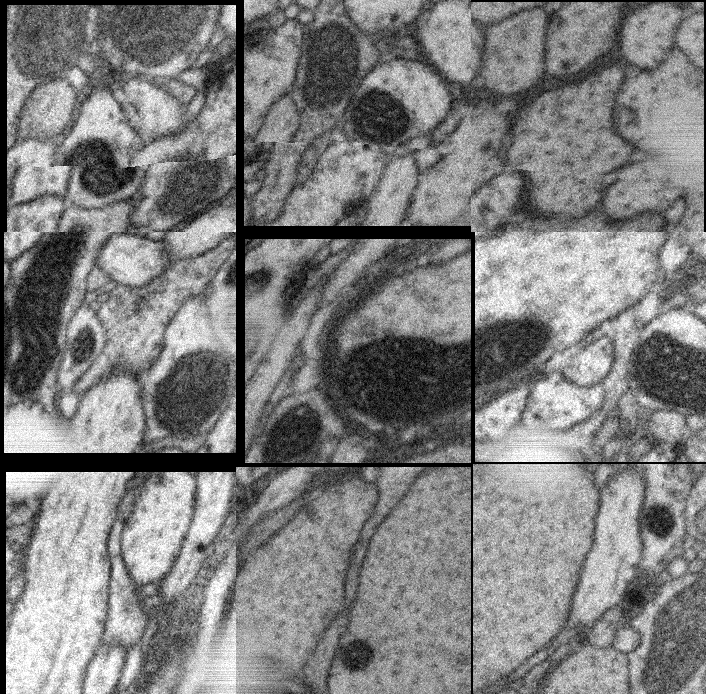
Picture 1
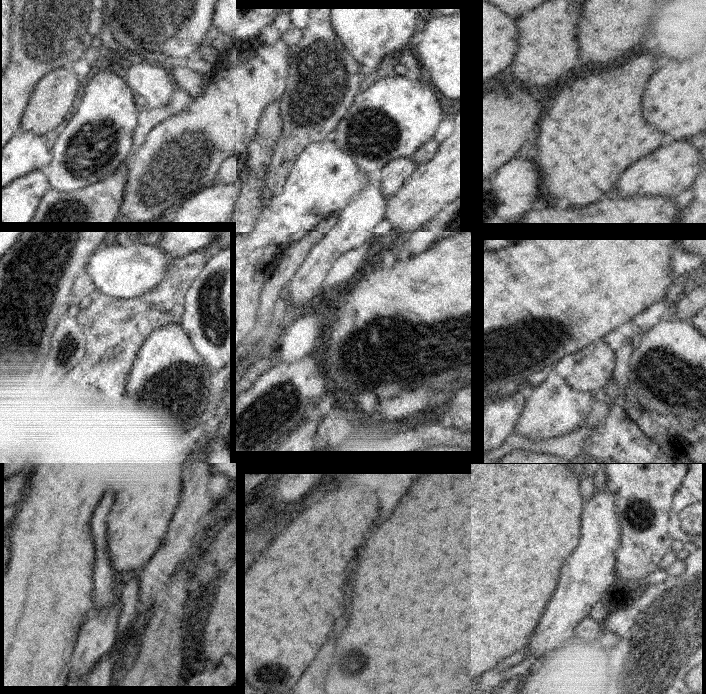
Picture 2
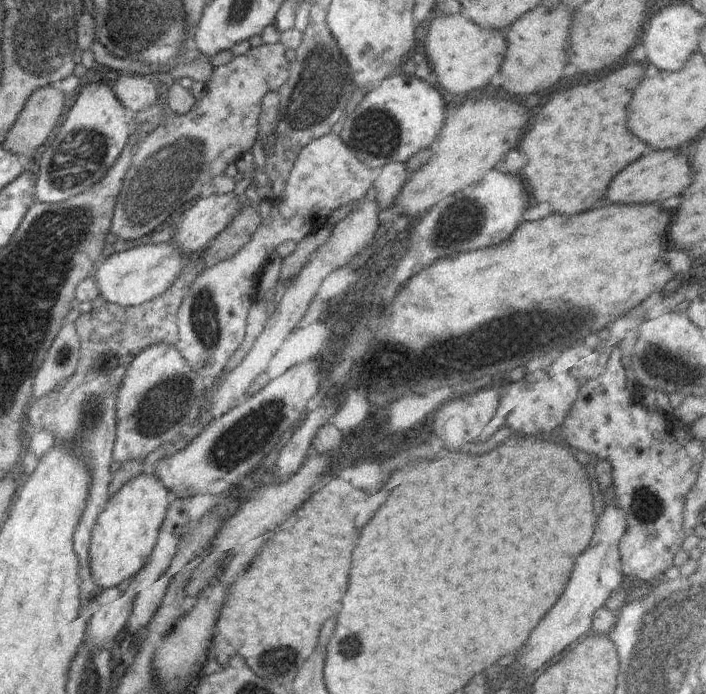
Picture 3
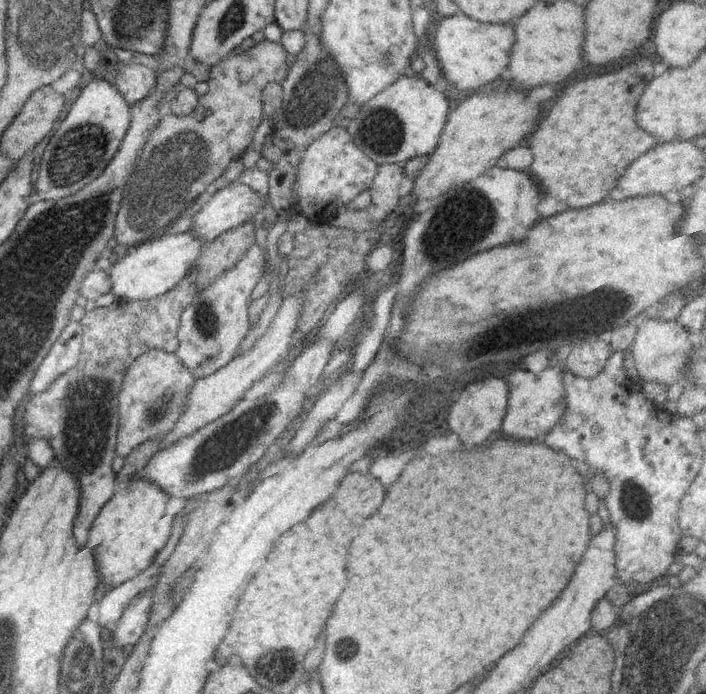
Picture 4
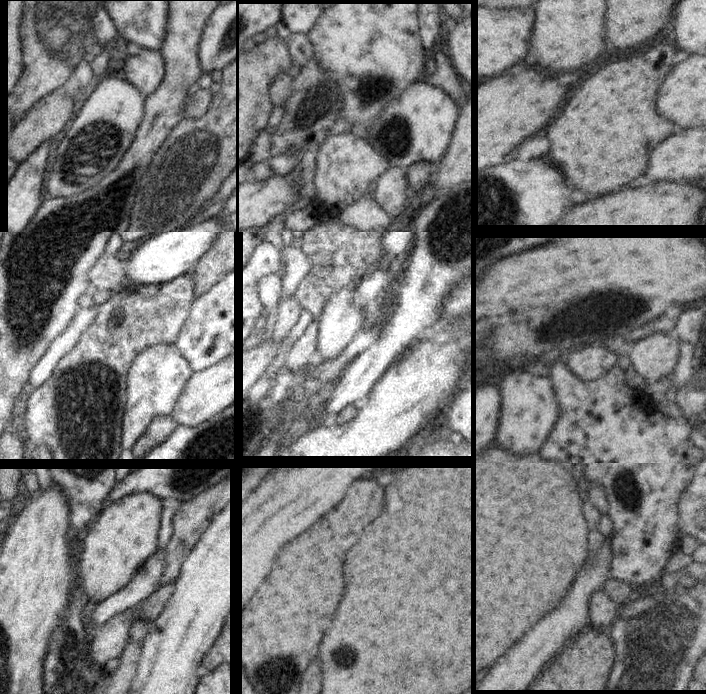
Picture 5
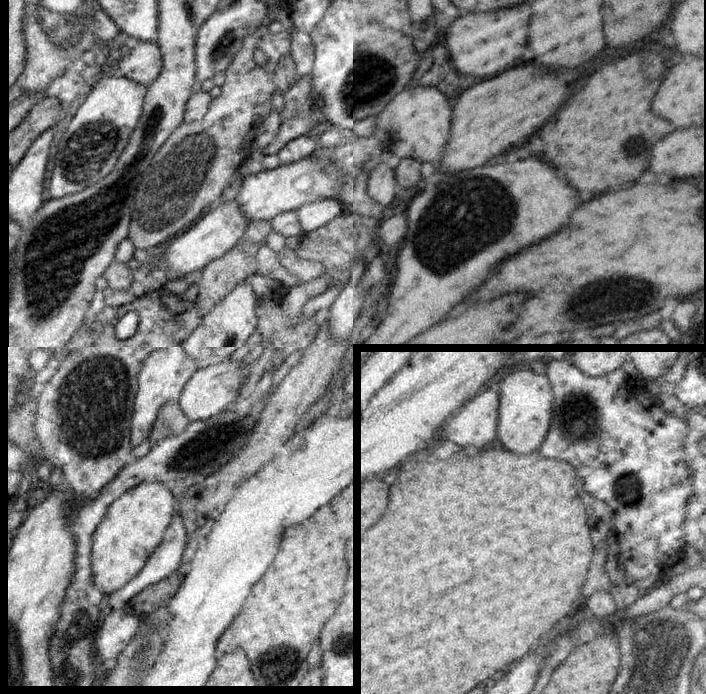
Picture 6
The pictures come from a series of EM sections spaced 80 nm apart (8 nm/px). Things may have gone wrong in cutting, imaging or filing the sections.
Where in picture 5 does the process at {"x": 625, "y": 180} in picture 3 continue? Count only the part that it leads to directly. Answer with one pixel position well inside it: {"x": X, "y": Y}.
{"x": 688, "y": 156}

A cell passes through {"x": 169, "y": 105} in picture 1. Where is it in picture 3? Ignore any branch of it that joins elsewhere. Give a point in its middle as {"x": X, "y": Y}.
{"x": 138, "y": 92}

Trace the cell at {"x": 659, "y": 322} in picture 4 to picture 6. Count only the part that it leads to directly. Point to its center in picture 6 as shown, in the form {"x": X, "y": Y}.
{"x": 653, "y": 358}

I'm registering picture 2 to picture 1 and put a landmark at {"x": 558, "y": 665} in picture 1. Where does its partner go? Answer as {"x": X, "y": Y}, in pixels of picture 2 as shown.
{"x": 541, "y": 665}

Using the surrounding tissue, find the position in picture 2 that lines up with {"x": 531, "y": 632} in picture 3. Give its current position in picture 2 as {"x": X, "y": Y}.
{"x": 517, "y": 638}

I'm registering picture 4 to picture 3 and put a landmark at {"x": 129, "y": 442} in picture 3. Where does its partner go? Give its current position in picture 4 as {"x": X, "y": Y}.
{"x": 131, "y": 440}

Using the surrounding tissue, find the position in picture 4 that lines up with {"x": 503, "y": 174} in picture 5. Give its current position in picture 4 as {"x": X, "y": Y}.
{"x": 489, "y": 184}

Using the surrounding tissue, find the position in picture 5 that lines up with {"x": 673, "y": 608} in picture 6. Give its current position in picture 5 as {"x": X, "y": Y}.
{"x": 670, "y": 600}

